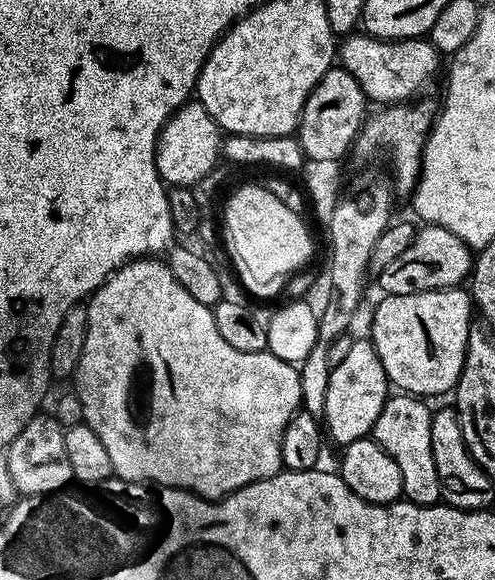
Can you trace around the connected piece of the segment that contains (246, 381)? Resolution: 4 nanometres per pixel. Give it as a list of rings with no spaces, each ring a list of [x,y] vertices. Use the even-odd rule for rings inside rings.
[[[147,256],[144,258],[136,258],[128,262],[122,263],[120,269],[115,270],[113,274],[107,278],[106,283],[98,290],[90,295],[88,301],[85,303],[86,315],[88,316],[88,332],[84,340],[84,356],[80,356],[80,364],[78,365],[78,373],[76,375],[76,393],[80,404],[82,405],[82,422],[88,428],[92,428],[96,436],[100,436],[100,444],[104,444],[104,449],[108,451],[108,460],[112,460],[112,468],[114,474],[117,475],[121,481],[127,484],[157,484],[162,488],[177,488],[180,490],[189,490],[191,494],[199,495],[203,498],[211,500],[221,500],[226,495],[231,494],[234,490],[244,488],[253,482],[259,482],[265,478],[271,478],[273,474],[279,473],[283,469],[282,464],[282,437],[284,436],[284,428],[288,428],[288,420],[292,415],[298,413],[302,403],[301,394],[301,376],[299,374],[299,367],[293,362],[285,362],[271,354],[266,350],[260,352],[239,352],[237,348],[232,348],[232,344],[227,344],[224,336],[220,336],[219,330],[216,329],[216,320],[214,319],[214,312],[211,307],[200,304],[200,300],[196,300],[196,296],[192,296],[192,292],[188,292],[188,288],[184,288],[184,284],[180,284],[180,280],[170,270],[169,265],[161,257]]]

